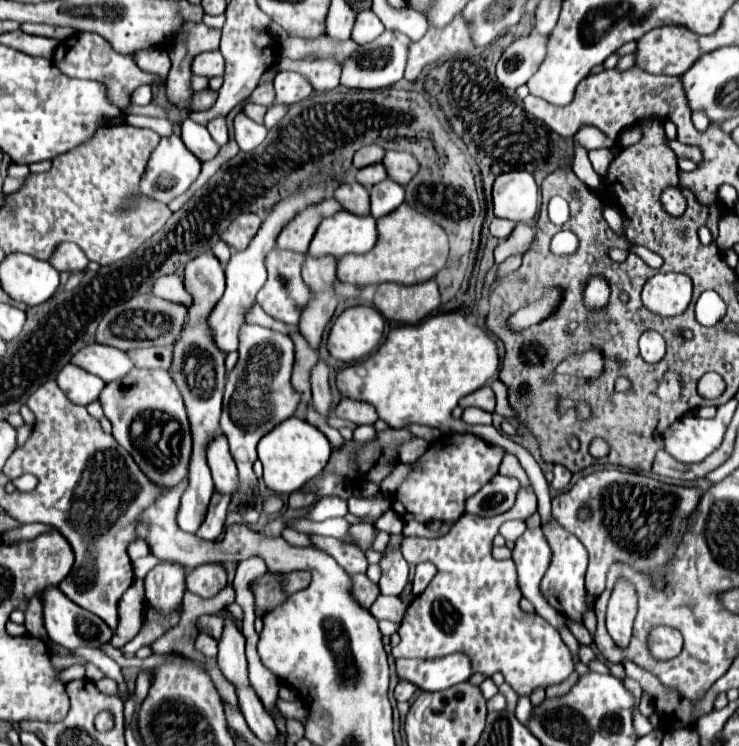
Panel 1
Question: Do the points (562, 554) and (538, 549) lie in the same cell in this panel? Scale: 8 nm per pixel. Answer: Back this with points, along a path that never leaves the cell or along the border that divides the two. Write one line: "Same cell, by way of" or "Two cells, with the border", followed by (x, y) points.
Two cells, with the border (542, 526), (544, 536), (551, 546), (552, 559), (541, 581), (541, 593), (549, 602), (549, 605), (560, 611), (562, 616), (564, 616)

